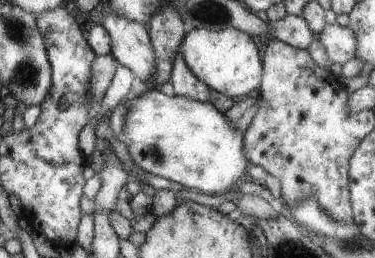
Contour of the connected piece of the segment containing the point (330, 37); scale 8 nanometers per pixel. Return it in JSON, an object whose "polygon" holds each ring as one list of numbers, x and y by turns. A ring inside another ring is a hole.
{"polygon":[[337,23,326,25,319,34,318,42,328,52,328,60,332,64,346,64,354,58,356,52,356,34,352,28,339,26]]}

